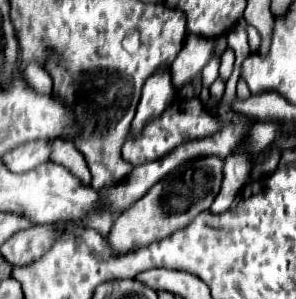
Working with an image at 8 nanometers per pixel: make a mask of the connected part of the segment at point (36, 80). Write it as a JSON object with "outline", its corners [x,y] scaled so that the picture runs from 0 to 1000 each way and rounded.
{"outline":[[[101,211],[81,237],[81,258],[122,311],[149,311],[149,318],[176,311],[176,258],[169,244],[155,244],[155,231],[142,231],[142,217]]]}

